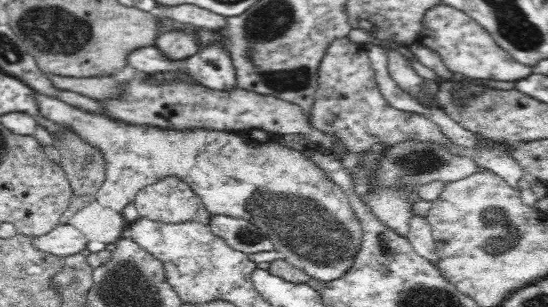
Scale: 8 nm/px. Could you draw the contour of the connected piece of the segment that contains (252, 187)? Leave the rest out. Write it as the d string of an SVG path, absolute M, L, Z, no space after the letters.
M35 92L38 115L71 128L80 139L99 148L106 161L105 182L95 198L102 206L108 206L122 213L125 206L134 204L136 194L146 186L155 184L166 176L176 176L192 187L200 196L205 209L212 215L228 215L240 218L255 225L264 236L272 239L275 252L290 264L301 268L311 278L330 282L344 276L354 264L360 251L364 234L356 214L350 207L346 192L338 187L317 164L312 164L304 154L280 145L276 139L268 139L258 145L246 144L246 139L237 132L217 131L216 129L168 129L129 125L114 120L110 116L96 115L78 107L72 107L56 97Z

